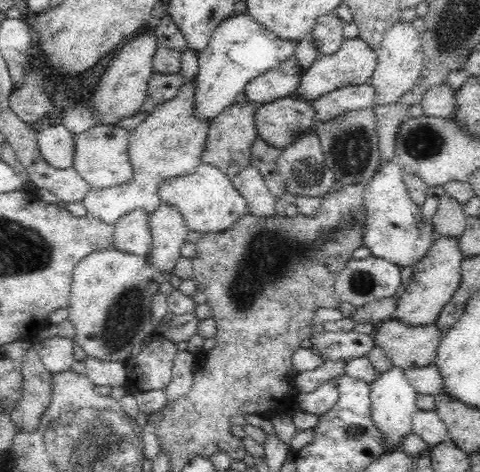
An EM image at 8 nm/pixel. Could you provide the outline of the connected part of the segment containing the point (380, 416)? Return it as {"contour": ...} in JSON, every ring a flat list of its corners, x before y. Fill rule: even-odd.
{"contour":[[392,365,388,370,379,372,377,378,370,383,373,421,377,423,377,427,383,431,385,439,389,441,387,451,392,451,400,447,403,435,412,430,413,414,418,410,417,396,419,393,411,385,411,381,409,381,405,370,406,368]]}

